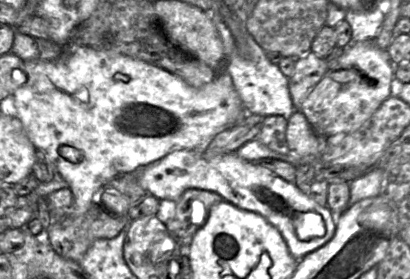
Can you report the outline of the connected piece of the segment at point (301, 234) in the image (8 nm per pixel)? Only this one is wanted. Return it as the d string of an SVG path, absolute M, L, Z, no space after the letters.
M175 150L138 173L140 184L158 199L177 201L187 189L212 191L238 208L258 213L282 235L292 256L303 259L329 242L337 225L337 214L316 203L293 183L269 170L240 158L235 153L204 158L198 150Z

